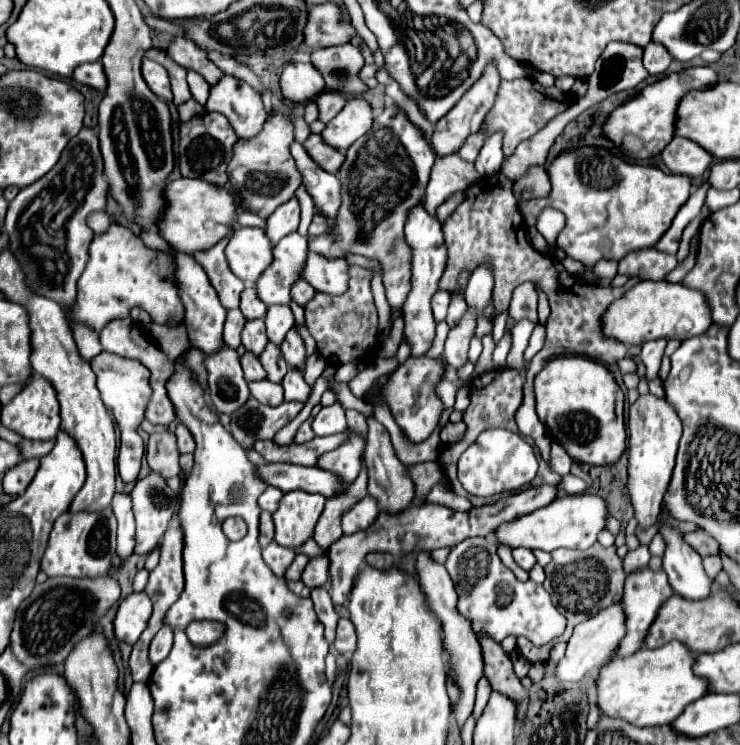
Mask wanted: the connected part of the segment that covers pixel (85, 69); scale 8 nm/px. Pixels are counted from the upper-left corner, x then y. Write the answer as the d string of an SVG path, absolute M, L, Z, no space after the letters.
M98 61L80 65L74 71L74 81L82 83L82 85L88 85L88 87L94 87L98 91L106 89L106 75L104 75L104 69L102 69L102 65Z

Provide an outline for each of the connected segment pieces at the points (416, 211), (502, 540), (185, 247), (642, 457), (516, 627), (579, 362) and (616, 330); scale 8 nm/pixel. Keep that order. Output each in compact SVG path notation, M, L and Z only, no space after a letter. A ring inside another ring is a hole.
M424 201L414 205L408 211L406 225L404 225L406 243L412 249L412 279L410 279L410 293L406 303L402 305L404 317L404 341L410 345L410 357L422 357L432 347L432 339L436 335L436 323L430 309L430 299L438 291L438 279L446 267L446 245L442 239L442 225L440 221L424 209Z
M582 493L582 495L564 495L556 497L550 505L540 507L528 515L522 515L510 523L502 523L496 531L496 543L506 545L510 549L518 547L530 547L530 549L542 549L542 551L554 551L558 547L564 549L588 549L596 543L598 531L604 529L608 507L606 501L598 495Z
M176 179L172 181L166 191L166 211L158 223L160 235L174 247L174 251L182 251L188 255L194 255L196 251L208 251L218 241L222 241L226 235L234 233L238 229L236 219L236 197L230 189L208 183L204 179Z
M642 395L630 405L628 415L628 493L640 527L656 525L662 511L662 497L668 489L678 441L682 435L682 423L674 415L672 407L654 395Z
M470 537L452 547L446 569L458 595L458 613L472 625L476 637L486 635L500 643L508 635L526 637L534 645L546 645L560 637L566 627L566 617L552 605L548 591L534 581L518 581L514 573L500 561L496 543L490 537Z
M554 357L544 369L534 377L534 397L536 397L536 413L544 423L552 441L562 445L566 453L590 465L608 465L618 461L622 451L626 449L626 429L624 429L624 393L616 385L612 373L602 365L594 363L586 357Z
M636 283L620 299L616 299L600 319L602 333L624 345L642 345L652 339L690 339L704 335L710 327L710 311L698 291L690 291L680 283Z

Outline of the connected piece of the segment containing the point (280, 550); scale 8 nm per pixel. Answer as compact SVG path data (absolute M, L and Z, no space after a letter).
M272 541L272 543L262 551L262 557L264 557L266 565L268 565L278 577L282 577L284 571L286 571L286 567L294 561L296 553L294 553L294 549L282 547L282 545L278 545L276 541Z

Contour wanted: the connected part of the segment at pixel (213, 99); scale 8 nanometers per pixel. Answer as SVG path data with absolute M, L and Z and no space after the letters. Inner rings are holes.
M230 75L222 77L220 83L212 87L206 109L224 113L236 129L238 137L256 135L268 117L260 93L246 81Z

